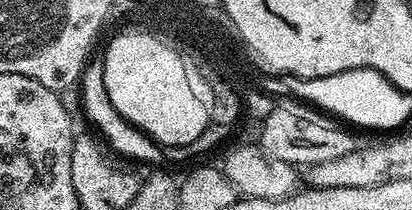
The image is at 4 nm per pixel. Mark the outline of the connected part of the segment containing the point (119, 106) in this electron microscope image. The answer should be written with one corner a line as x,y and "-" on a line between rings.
125,36
125,40
117,40
113,44
113,52
109,52
105,67
105,80
111,104
125,120
136,128
140,128
161,146
168,146
176,150
185,144
195,142
199,134
211,123
209,114
203,102
191,90
193,80
185,73
185,64
182,55
169,51
161,46
154,46
153,40
146,36

